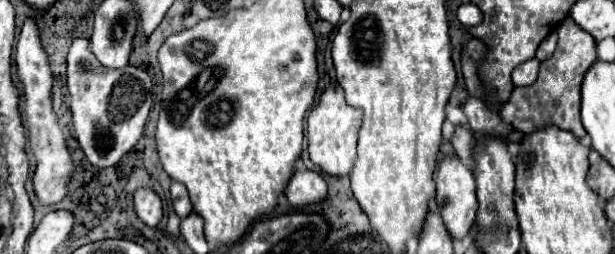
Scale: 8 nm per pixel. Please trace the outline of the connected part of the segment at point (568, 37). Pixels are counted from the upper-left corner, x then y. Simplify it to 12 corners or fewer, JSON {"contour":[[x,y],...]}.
{"contour":[[570,16],[532,86],[500,118],[522,134],[552,124],[582,138],[580,84],[596,42]]}

